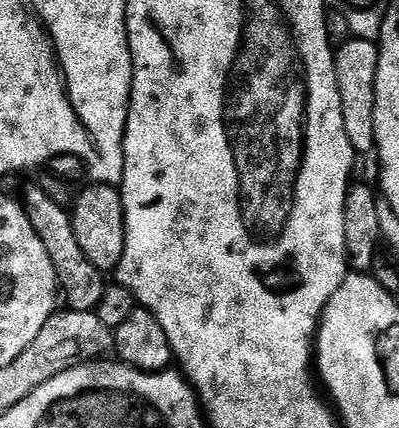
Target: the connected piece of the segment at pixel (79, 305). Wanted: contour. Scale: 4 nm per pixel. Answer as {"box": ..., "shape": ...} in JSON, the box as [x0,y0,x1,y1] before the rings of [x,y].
{"box":[22,183,108,312],"shape":[[[34,183],[24,193],[22,198],[22,206],[25,213],[28,215],[28,221],[32,224],[33,230],[40,236],[40,241],[44,245],[45,251],[48,252],[48,257],[52,261],[53,269],[57,273],[59,288],[62,290],[64,299],[68,301],[67,305],[73,312],[93,312],[97,310],[100,299],[103,298],[104,291],[108,284],[107,278],[103,270],[96,268],[91,260],[88,260],[81,250],[77,242],[74,229],[73,216],[67,211],[63,205],[56,203],[50,196],[47,195],[41,187],[41,184]]]}

